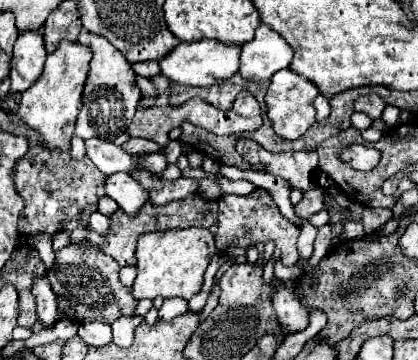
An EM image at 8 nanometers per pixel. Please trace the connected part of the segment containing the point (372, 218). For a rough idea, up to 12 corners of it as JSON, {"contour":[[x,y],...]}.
{"contour":[[367,208],[363,224],[367,234],[377,232],[391,218],[391,210]]}

